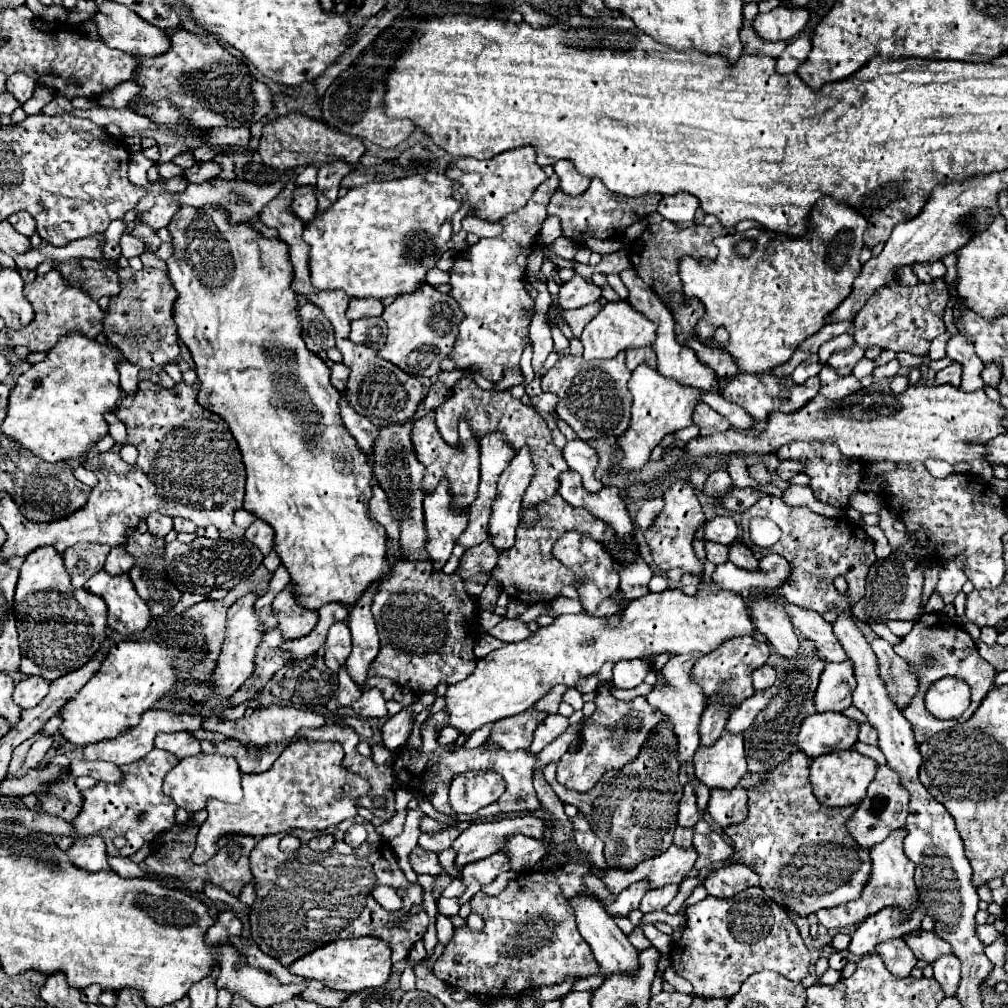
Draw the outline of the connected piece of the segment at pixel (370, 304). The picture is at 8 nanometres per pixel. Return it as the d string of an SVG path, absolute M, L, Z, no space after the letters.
M350 299L350 307L346 311L348 319L362 319L362 317L378 317L382 315L384 305L378 299Z

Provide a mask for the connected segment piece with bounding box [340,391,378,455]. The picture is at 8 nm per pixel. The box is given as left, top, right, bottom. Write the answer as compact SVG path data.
M342 391L340 395L342 395L342 399L340 399L342 423L348 427L348 433L356 439L358 447L360 447L366 455L370 455L370 453L372 453L372 447L370 447L370 445L374 443L374 439L376 439L376 435L378 435L378 427L372 425L368 419L360 417L360 415L350 407L350 403L348 403L348 399L346 399L346 391Z

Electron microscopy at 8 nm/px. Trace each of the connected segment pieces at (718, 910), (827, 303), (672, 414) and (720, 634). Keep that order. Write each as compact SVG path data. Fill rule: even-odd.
M750 887L746 899L716 899L708 895L696 905L686 909L686 927L678 941L678 947L672 949L672 967L674 971L688 979L694 985L694 995L698 997L722 997L730 999L738 993L740 985L758 971L770 969L784 975L790 981L802 981L808 975L810 951L804 945L796 923L788 917L786 909L768 899L762 887Z
M824 195L824 199L818 199L810 211L806 233L796 239L784 233L770 233L754 227L742 233L714 239L714 245L720 249L716 259L694 259L688 255L682 257L678 263L682 293L686 297L698 297L706 307L706 315L696 325L696 333L706 345L710 345L714 329L718 325L724 325L730 333L726 351L746 373L764 373L772 371L780 363L786 363L796 347L806 337L820 331L820 327L826 325L828 315L850 295L852 283L862 269L858 255L864 247L862 233L866 227L868 221L854 207L848 207L848 203L840 203L830 195Z
M640 365L632 373L632 379L628 381L628 389L632 393L632 423L628 431L620 437L620 447L624 449L624 457L620 463L616 463L618 469L626 471L640 471L640 467L648 461L652 449L662 441L666 433L684 429L692 425L692 411L696 403L702 399L700 391L694 387L684 387L676 379L666 379L660 375L658 369L650 365Z
M700 589L694 597L682 591L650 593L632 599L628 605L620 605L616 615L620 619L616 627L608 625L606 617L592 617L586 611L580 615L558 615L552 625L540 627L530 639L506 643L478 659L476 671L468 679L450 685L446 691L446 709L450 711L450 721L446 725L470 735L486 723L528 711L556 685L576 687L580 679L596 675L604 663L636 657L648 659L660 653L710 653L726 639L754 633L750 613L742 597L734 591Z

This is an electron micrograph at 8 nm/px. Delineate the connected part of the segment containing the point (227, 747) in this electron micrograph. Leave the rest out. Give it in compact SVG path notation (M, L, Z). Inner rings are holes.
M226 739L222 743L210 743L210 741L202 741L202 751L204 753L220 753L220 755L230 755L238 761L240 765L240 771L242 773L264 773L272 767L272 763L280 757L280 753L284 751L284 747L288 745L290 741L286 743L272 743L272 749L256 749L256 747L244 747L242 743L236 743L234 739Z

